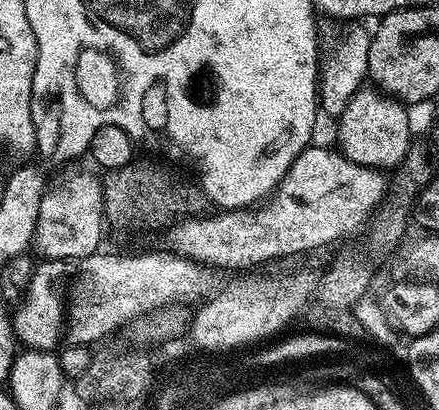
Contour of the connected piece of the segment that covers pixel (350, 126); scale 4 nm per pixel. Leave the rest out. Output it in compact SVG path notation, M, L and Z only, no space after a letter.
M362 87L347 103L343 115L336 122L340 152L348 161L366 165L372 169L392 171L409 150L409 113L404 104L387 98L376 88Z

